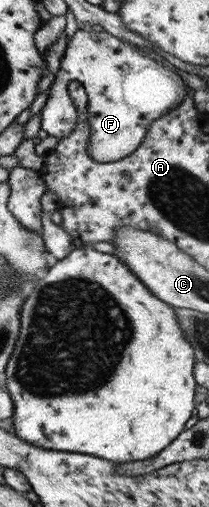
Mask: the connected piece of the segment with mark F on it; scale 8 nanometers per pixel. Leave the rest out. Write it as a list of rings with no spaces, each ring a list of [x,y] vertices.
[[[78,28],[66,41],[58,70],[47,87],[48,98],[39,111],[39,128],[47,136],[64,138],[78,122],[76,105],[72,103],[68,92],[68,83],[72,81],[84,88],[90,128],[87,152],[96,161],[117,161],[134,152],[151,122],[178,106],[184,97],[192,93],[181,77],[126,41],[120,41],[104,31],[86,32]]]

